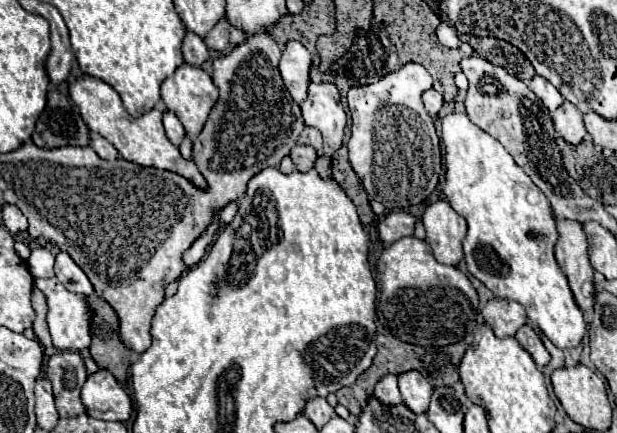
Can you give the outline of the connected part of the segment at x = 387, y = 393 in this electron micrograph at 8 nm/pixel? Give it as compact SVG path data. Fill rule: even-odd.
M386 375L384 379L380 379L376 383L376 389L374 389L374 397L382 403L382 405L400 405L402 403L402 395L398 391L398 379L394 375Z

